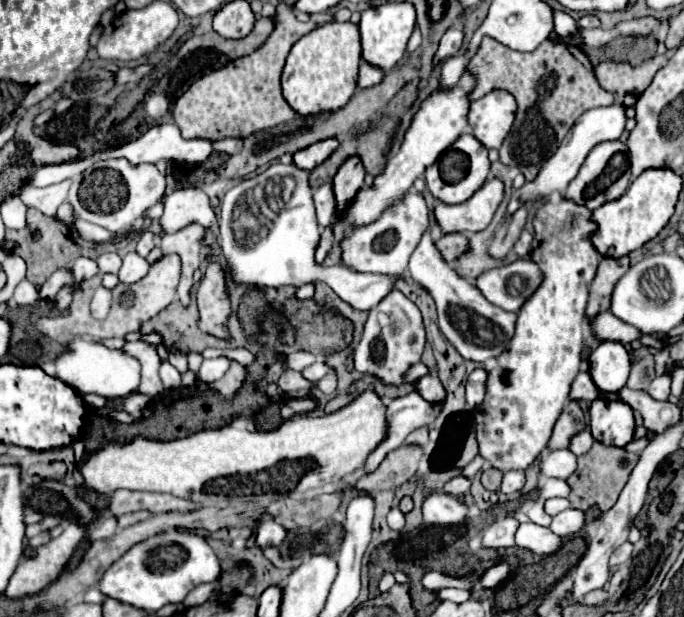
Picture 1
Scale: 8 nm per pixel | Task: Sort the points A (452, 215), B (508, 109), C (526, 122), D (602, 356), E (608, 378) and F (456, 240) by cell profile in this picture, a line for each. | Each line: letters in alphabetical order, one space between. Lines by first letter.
A
B
C
D E
F

